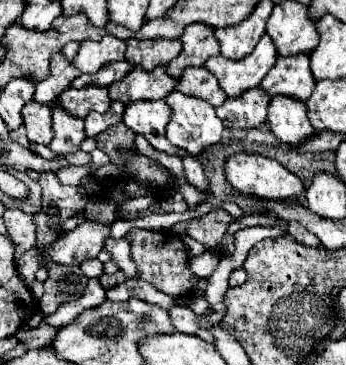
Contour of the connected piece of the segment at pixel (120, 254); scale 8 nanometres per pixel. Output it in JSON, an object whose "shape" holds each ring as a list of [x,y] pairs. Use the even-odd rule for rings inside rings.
{"shape":[[[111,236],[107,238],[107,244],[105,244],[105,250],[109,250],[113,254],[113,260],[119,264],[119,268],[129,276],[129,278],[135,278],[135,264],[129,256],[129,240],[127,238],[119,238],[119,240],[113,240]]]}

